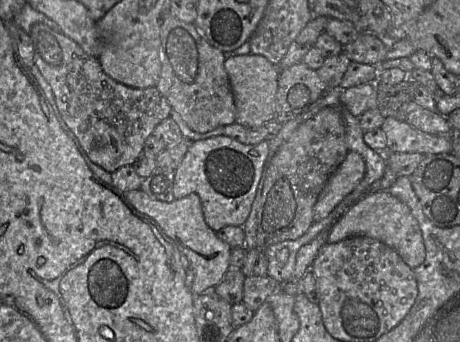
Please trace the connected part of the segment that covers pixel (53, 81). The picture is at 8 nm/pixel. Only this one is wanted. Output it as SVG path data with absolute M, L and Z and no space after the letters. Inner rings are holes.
M35 23L29 32L34 63L52 88L58 110L73 134L80 142L90 160L107 172L133 165L143 153L146 139L155 127L170 116L172 107L156 87L132 88L109 77L97 57L87 54L76 42L60 31L54 31L44 23Z

